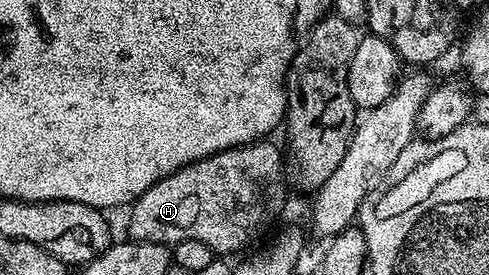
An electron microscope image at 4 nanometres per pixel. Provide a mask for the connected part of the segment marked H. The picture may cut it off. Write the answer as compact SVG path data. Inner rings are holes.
M264 138L256 140L253 144L240 144L237 148L229 150L221 150L212 156L201 158L197 162L193 162L189 166L185 166L181 170L177 170L173 174L169 174L165 178L161 178L153 186L149 186L149 190L145 190L145 194L141 194L135 203L130 205L129 212L131 217L127 220L126 235L133 240L158 240L160 242L178 242L181 240L196 240L197 242L205 242L205 246L211 248L212 253L227 254L223 252L239 252L246 244L251 244L275 219L279 216L279 211L283 208L283 168L285 172L285 156L275 144L270 144L270 139Z

